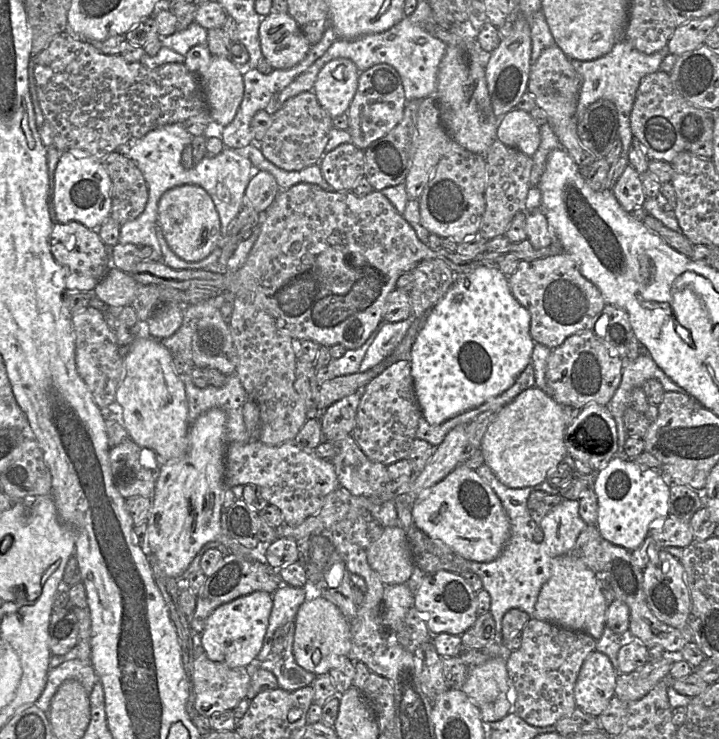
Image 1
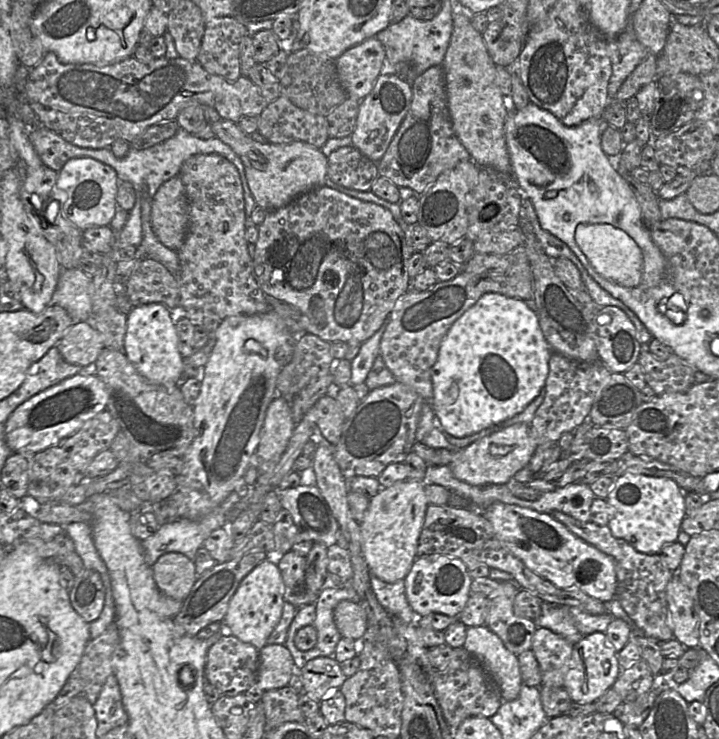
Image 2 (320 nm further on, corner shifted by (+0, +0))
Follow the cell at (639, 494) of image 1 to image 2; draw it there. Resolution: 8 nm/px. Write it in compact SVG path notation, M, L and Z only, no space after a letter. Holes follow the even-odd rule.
M633 473L618 476L606 499L610 507L608 528L615 538L624 540L636 551L659 555L666 545L677 542L686 516L685 494L674 480L667 477Z

